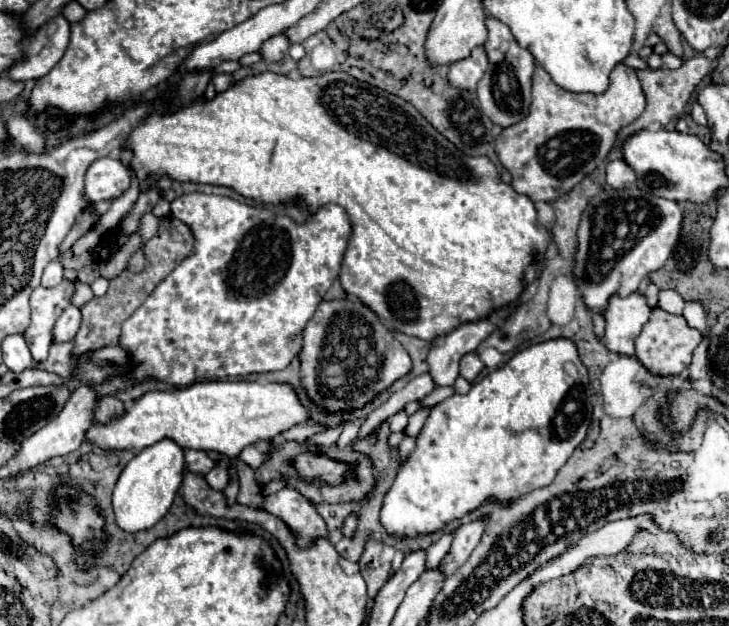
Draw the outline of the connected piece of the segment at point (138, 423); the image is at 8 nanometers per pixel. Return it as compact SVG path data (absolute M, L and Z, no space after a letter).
M199 381L169 391L149 391L139 397L121 417L109 423L91 423L85 441L103 451L145 449L165 437L185 449L217 451L237 459L247 445L255 445L281 431L309 421L307 409L299 403L291 385L249 383L249 381Z

